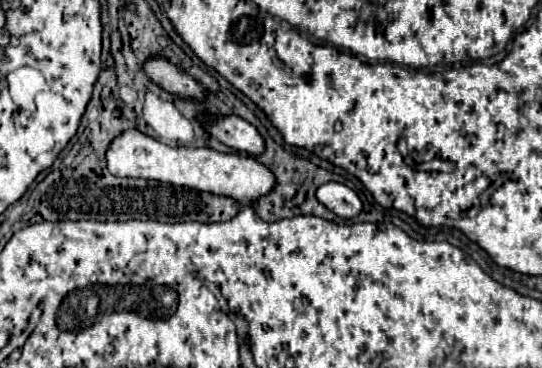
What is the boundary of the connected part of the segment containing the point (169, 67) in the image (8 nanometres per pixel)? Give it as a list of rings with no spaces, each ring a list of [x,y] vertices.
[[[153,58],[145,62],[145,72],[153,82],[157,82],[161,88],[167,92],[173,92],[181,98],[201,98],[203,96],[203,86],[197,84],[193,78],[183,74],[179,68],[175,68],[167,58]]]

